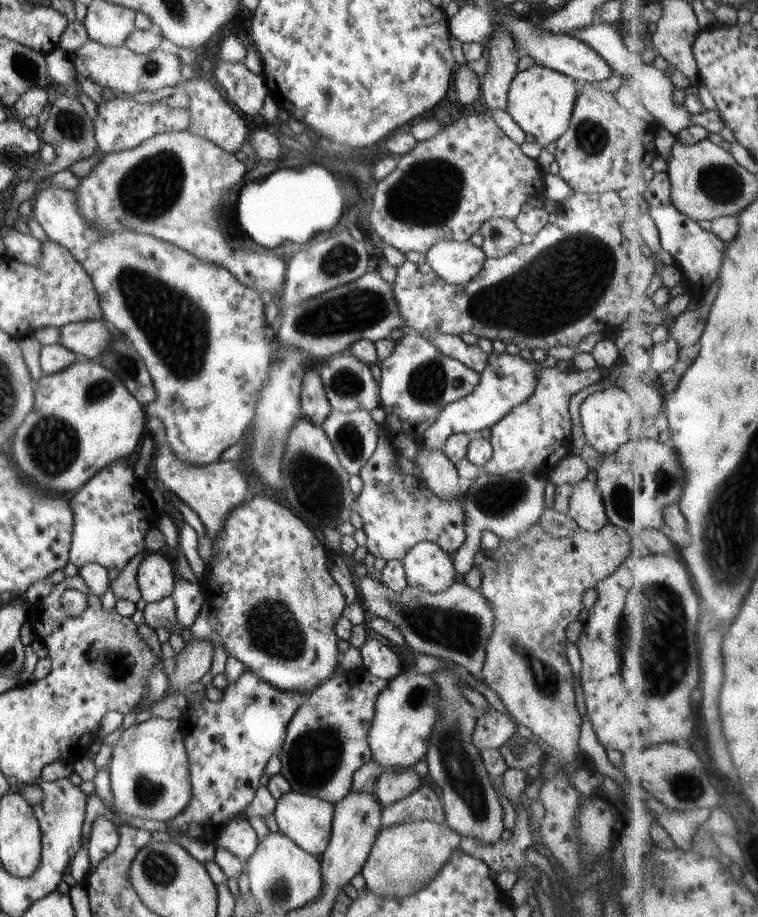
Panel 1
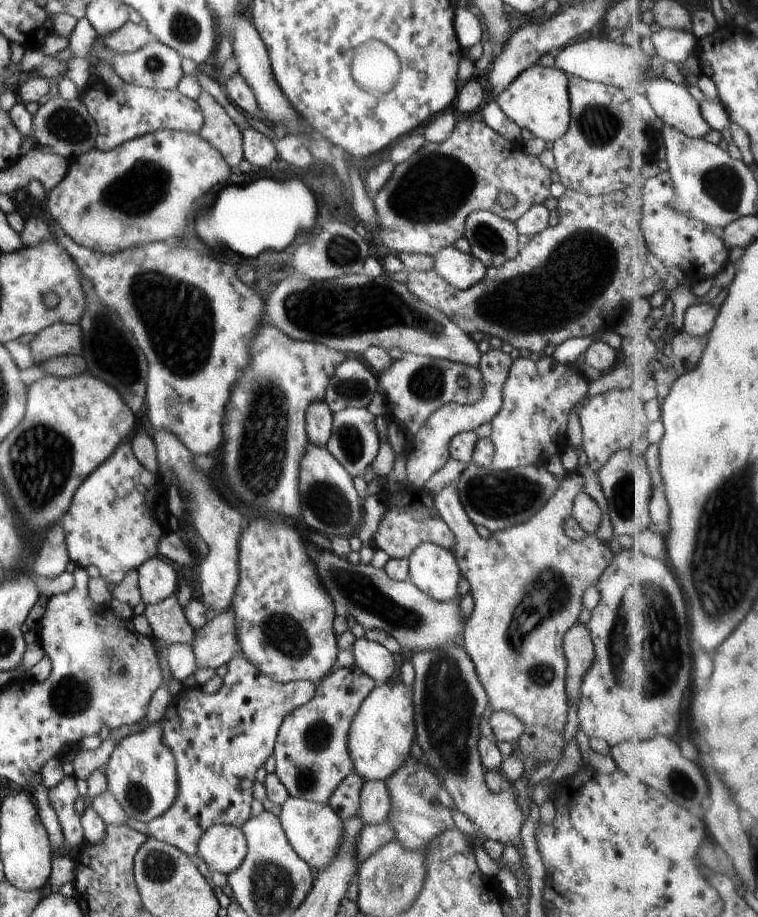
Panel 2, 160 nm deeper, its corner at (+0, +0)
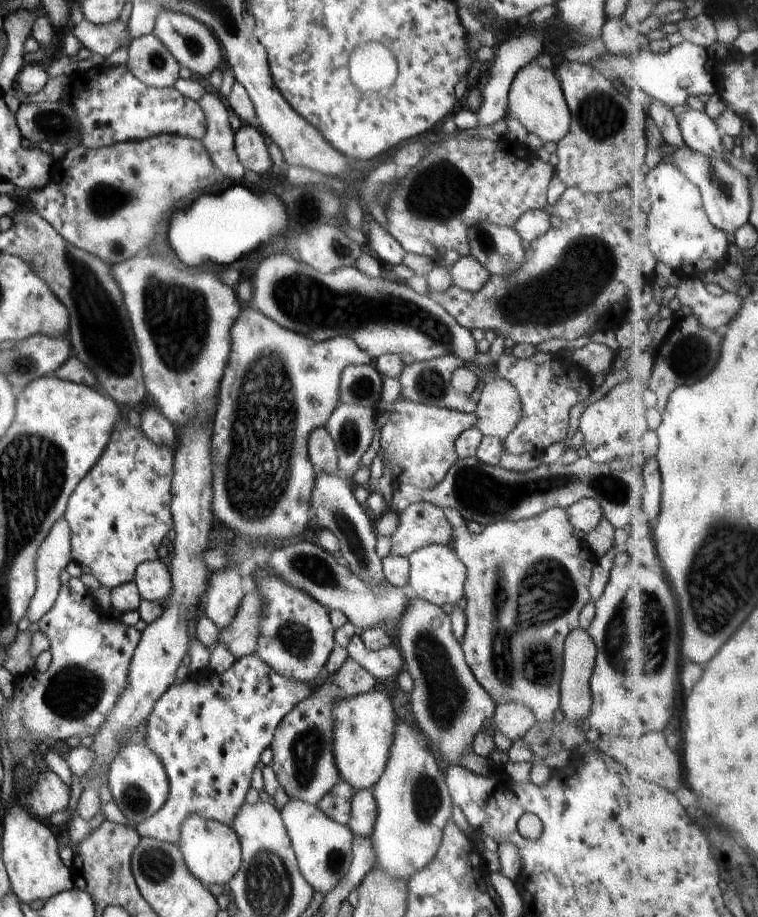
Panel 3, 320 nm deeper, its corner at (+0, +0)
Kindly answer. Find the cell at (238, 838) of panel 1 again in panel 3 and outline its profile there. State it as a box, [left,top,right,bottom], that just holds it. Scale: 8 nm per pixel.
[177,813,241,888]

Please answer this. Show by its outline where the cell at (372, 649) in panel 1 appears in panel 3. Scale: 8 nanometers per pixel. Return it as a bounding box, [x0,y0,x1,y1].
[346,633,405,680]

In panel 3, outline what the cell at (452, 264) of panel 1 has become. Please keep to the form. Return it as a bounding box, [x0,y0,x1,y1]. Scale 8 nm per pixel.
[448,256,491,293]

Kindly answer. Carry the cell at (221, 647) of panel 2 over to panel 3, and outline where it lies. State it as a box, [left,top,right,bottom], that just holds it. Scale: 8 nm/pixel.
[218,576,263,659]

